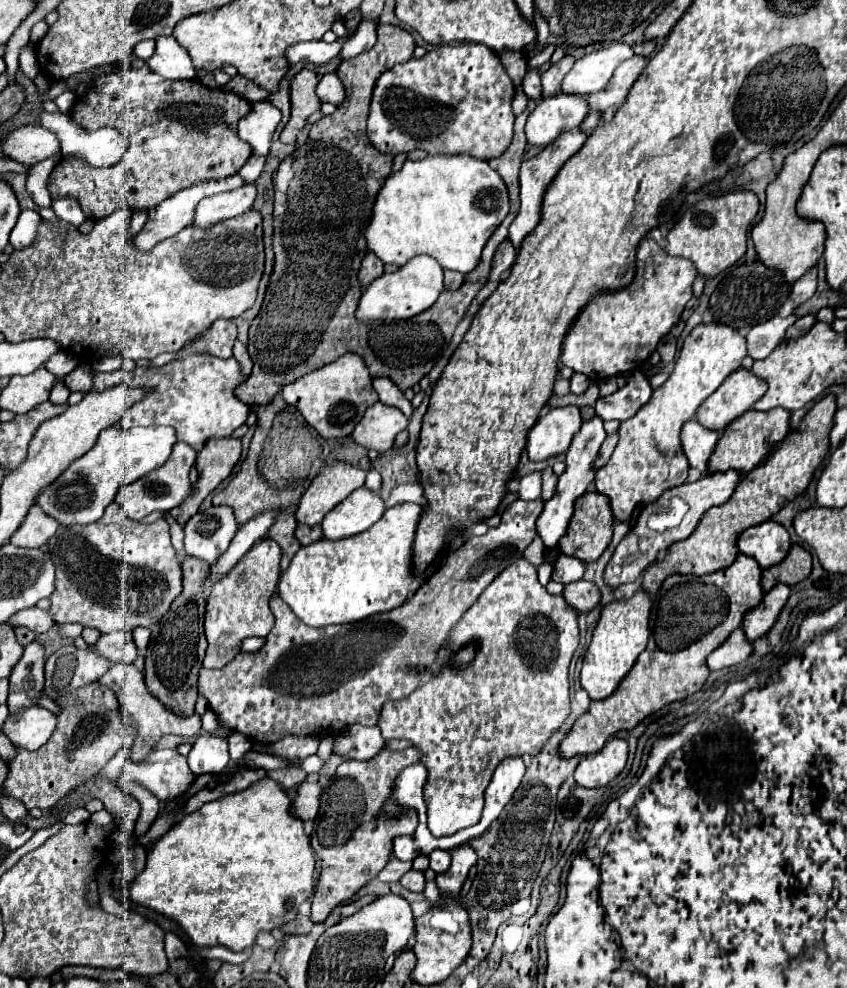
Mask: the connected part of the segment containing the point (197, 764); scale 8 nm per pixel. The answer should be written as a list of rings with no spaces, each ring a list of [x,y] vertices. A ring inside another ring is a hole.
[[[201,733],[193,749],[187,757],[189,769],[195,775],[203,773],[221,773],[229,765],[229,749],[227,749],[227,739],[221,735],[211,735],[211,733]]]

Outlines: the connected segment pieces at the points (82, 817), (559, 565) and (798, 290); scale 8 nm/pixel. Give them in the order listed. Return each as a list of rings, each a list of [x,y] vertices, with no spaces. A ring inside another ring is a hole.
[[[78,808],[69,814],[62,820],[64,824],[80,824],[89,821],[91,814],[85,808]]]
[[[561,555],[555,565],[553,565],[553,575],[551,579],[553,581],[559,581],[563,585],[567,583],[573,583],[573,581],[579,581],[583,577],[583,569],[585,569],[585,563],[583,561],[577,561],[577,557],[569,557],[569,555]]]
[[[817,267],[809,269],[801,279],[795,281],[795,285],[791,289],[791,297],[795,299],[795,305],[801,305],[809,297],[813,297],[815,289],[817,289]]]

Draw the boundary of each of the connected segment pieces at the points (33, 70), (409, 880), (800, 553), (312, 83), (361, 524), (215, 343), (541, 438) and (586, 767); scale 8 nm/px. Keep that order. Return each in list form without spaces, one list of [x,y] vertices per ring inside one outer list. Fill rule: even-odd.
[[[25,47],[25,49],[21,51],[21,71],[23,71],[29,79],[37,77],[37,73],[39,73],[37,57],[35,57],[33,49],[29,49],[29,47]]]
[[[407,871],[403,877],[401,877],[401,881],[399,881],[405,889],[409,889],[409,891],[423,891],[423,887],[425,887],[425,877],[423,877],[423,873],[421,871]]]
[[[793,543],[787,557],[779,565],[763,569],[761,587],[763,591],[769,591],[777,583],[785,583],[791,587],[803,581],[809,573],[811,573],[811,555],[799,543]]]
[[[301,69],[295,73],[289,85],[289,97],[291,97],[291,119],[281,131],[279,139],[281,143],[297,143],[299,131],[305,125],[305,119],[319,111],[321,101],[315,97],[315,87],[317,87],[317,73],[311,69]]]
[[[359,487],[345,501],[341,501],[333,511],[329,511],[321,523],[323,537],[329,541],[339,541],[357,533],[367,531],[375,521],[381,519],[385,511],[383,499],[369,491],[367,487]]]
[[[217,319],[217,321],[213,321],[213,325],[209,325],[209,329],[205,333],[201,333],[189,345],[185,345],[177,353],[177,359],[185,357],[185,355],[193,355],[193,353],[209,353],[215,357],[229,359],[235,339],[237,339],[235,323],[231,319]]]
[[[575,405],[545,407],[537,423],[527,433],[527,453],[531,461],[547,461],[565,453],[573,435],[581,427],[581,413]]]
[[[609,739],[605,747],[579,761],[575,769],[575,781],[583,787],[601,787],[615,779],[627,763],[627,741],[625,739]]]

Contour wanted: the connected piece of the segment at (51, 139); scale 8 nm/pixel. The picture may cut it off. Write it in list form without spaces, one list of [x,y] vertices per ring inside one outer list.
[[[23,125],[13,129],[3,139],[3,153],[23,165],[35,165],[59,151],[59,141],[53,133],[39,125]]]

